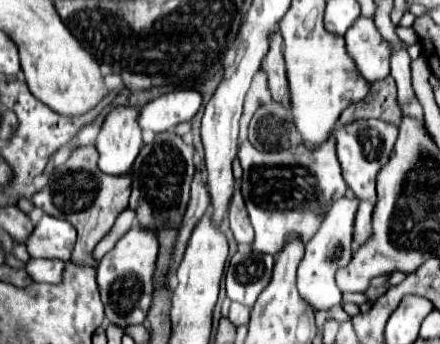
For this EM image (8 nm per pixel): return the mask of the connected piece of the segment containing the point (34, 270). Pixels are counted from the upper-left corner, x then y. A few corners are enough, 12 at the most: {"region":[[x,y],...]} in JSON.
{"region":[[29,260],[33,282],[61,282],[65,262]]}

